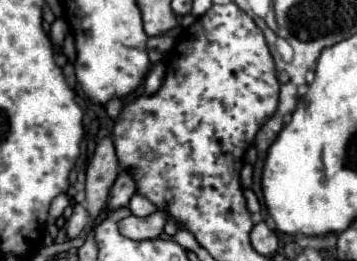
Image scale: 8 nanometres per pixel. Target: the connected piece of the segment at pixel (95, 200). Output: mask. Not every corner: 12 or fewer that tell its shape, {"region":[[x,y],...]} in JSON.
{"region":[[103,137],[87,169],[85,207],[97,217],[119,173],[111,137]]}

